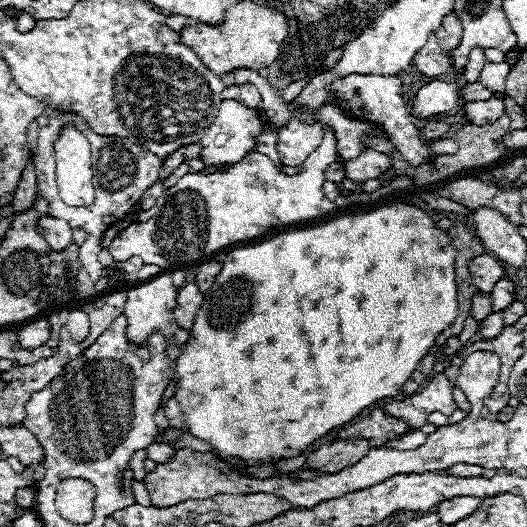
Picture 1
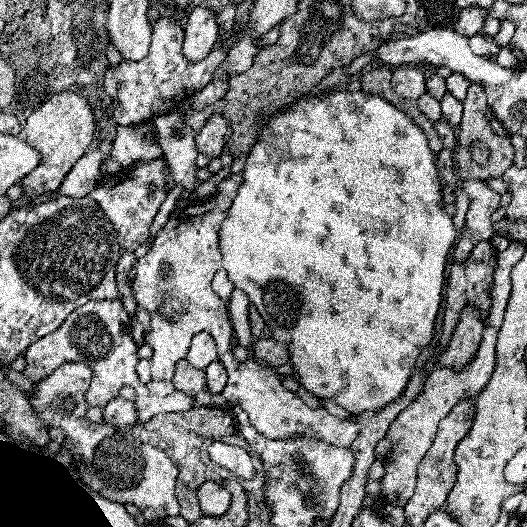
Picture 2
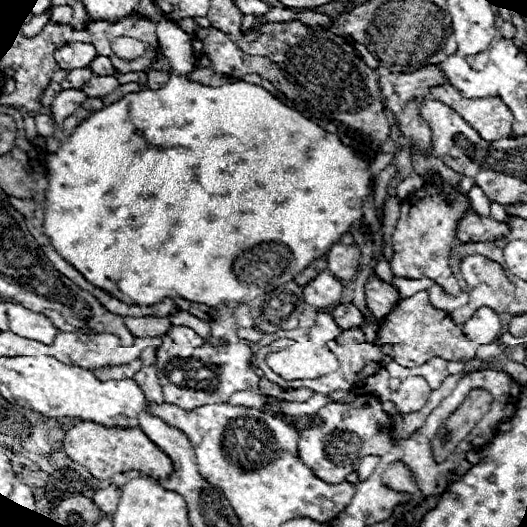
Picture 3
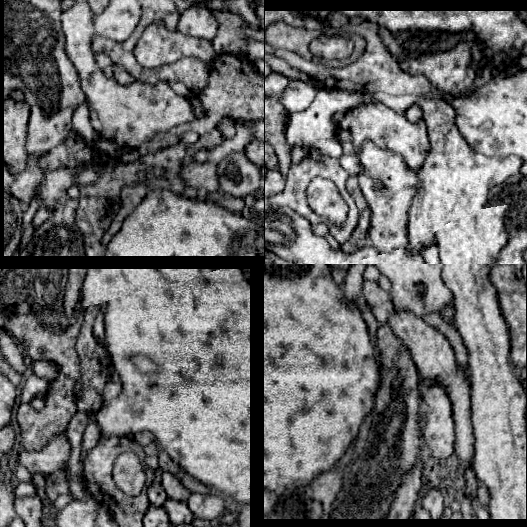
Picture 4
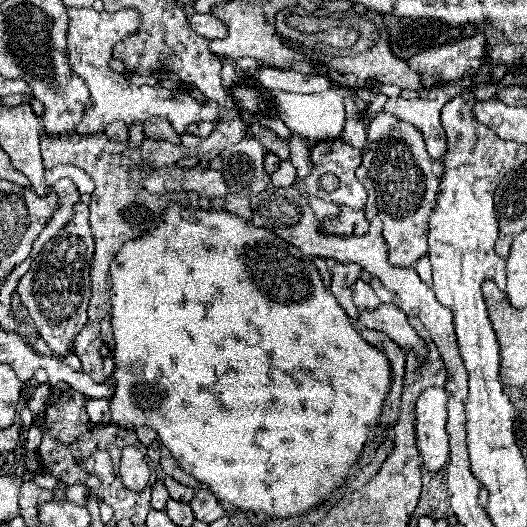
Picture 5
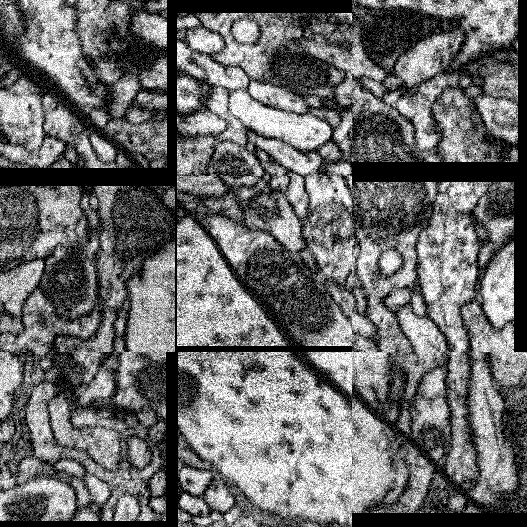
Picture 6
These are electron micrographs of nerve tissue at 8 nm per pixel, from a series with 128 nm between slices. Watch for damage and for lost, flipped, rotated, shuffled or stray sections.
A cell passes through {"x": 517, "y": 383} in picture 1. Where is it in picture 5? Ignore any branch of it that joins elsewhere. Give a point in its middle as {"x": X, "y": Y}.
{"x": 53, "y": 517}

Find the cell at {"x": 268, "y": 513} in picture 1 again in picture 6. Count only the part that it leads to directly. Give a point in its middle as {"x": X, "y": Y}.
{"x": 19, "y": 109}

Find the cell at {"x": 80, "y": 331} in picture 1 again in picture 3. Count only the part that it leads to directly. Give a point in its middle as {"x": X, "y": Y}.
{"x": 425, "y": 234}

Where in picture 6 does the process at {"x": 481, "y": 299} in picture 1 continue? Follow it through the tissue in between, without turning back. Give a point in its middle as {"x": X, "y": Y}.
{"x": 195, "y": 481}

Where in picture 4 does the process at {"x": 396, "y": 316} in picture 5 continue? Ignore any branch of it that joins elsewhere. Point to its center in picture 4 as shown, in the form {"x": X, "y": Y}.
{"x": 431, "y": 350}

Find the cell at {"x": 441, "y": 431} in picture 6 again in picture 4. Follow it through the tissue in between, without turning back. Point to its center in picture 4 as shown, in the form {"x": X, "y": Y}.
{"x": 439, "y": 418}

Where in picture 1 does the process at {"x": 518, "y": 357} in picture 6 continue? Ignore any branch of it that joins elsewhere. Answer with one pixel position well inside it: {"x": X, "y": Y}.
{"x": 251, "y": 35}

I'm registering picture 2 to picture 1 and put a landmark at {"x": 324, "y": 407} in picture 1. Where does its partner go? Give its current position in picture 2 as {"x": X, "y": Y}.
{"x": 423, "y": 295}

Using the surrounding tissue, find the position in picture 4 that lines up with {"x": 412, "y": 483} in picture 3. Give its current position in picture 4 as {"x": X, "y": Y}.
{"x": 384, "y": 54}

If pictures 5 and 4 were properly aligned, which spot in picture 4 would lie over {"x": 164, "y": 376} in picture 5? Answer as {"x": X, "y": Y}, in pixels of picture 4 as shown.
{"x": 163, "y": 378}

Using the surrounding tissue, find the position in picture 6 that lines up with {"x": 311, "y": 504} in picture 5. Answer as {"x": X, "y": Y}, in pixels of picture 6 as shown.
{"x": 321, "y": 497}

